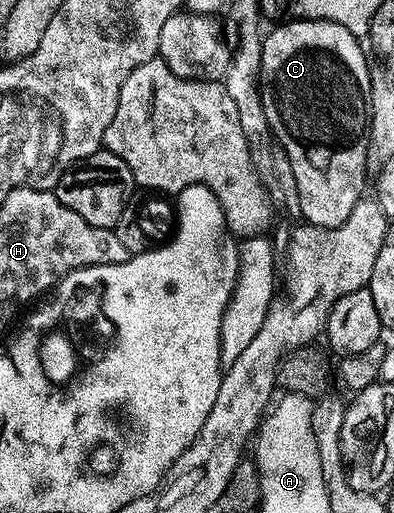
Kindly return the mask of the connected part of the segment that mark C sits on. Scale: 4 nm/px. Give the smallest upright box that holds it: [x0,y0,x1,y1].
[261,17,371,227]

